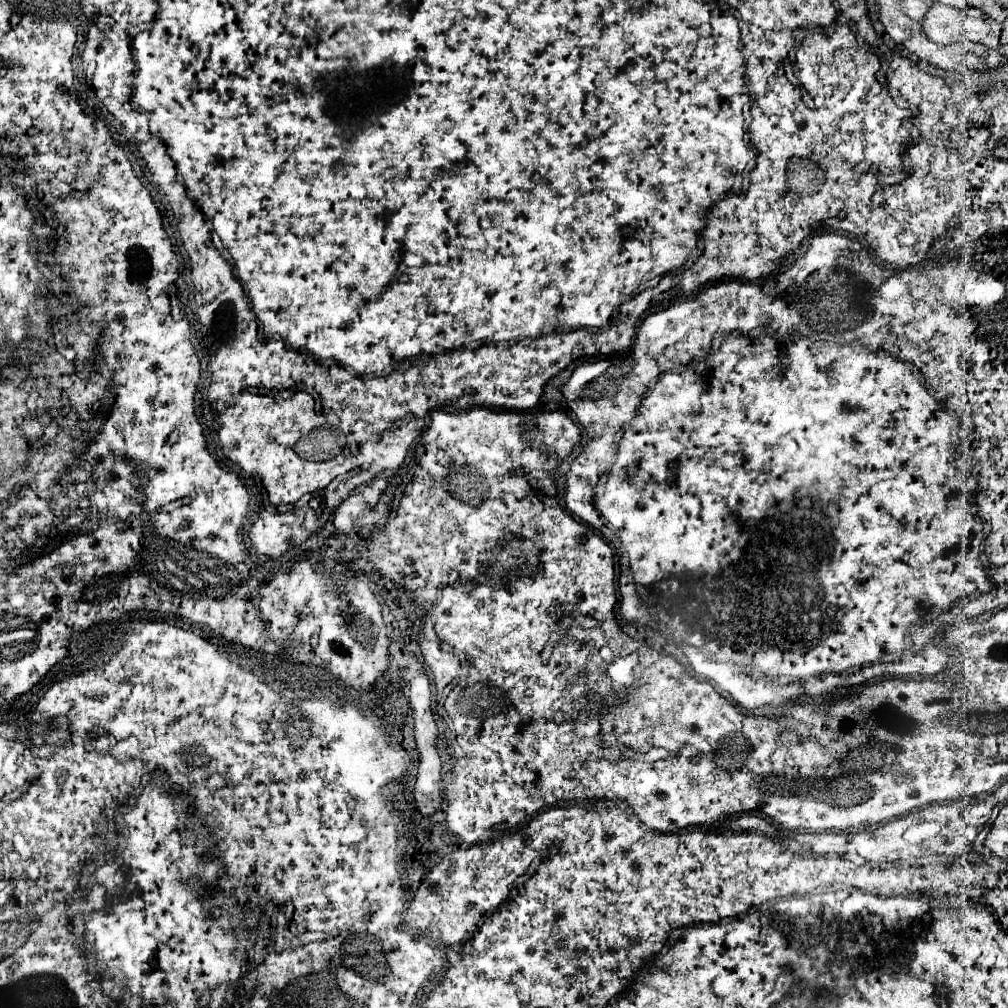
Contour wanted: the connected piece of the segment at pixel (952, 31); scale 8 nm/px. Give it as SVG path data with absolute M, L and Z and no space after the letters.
M934 2L922 20L922 28L928 38L936 44L952 44L962 40L984 42L990 48L998 46L1000 24L992 24L986 20L974 20L976 12L972 8L958 10L948 8L940 2Z

